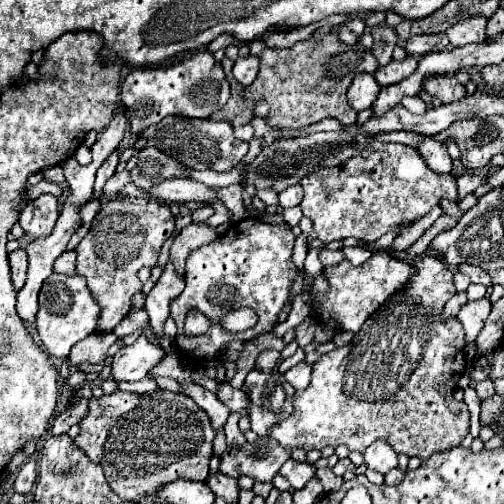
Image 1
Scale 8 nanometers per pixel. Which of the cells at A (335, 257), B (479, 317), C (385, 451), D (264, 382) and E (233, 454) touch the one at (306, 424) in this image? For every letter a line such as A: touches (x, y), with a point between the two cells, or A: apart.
A: apart
B: touches (462, 329)
C: touches (383, 440)
D: touches (285, 417)
E: touches (278, 443)

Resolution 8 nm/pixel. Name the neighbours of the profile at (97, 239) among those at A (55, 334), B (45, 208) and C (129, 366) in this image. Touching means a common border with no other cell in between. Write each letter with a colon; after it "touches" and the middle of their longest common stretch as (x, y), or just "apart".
A: touches (93, 297)
B: apart
C: apart

